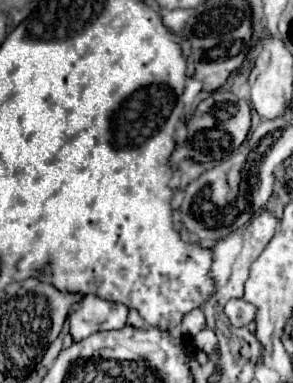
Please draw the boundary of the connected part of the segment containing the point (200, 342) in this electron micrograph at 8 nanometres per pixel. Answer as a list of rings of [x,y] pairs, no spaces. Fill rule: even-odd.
[[[206,328],[206,330],[202,330],[200,334],[196,334],[196,336],[194,336],[194,344],[196,344],[198,350],[204,350],[206,354],[210,354],[210,352],[214,350],[214,346],[218,344],[214,330],[208,330],[208,328]]]

